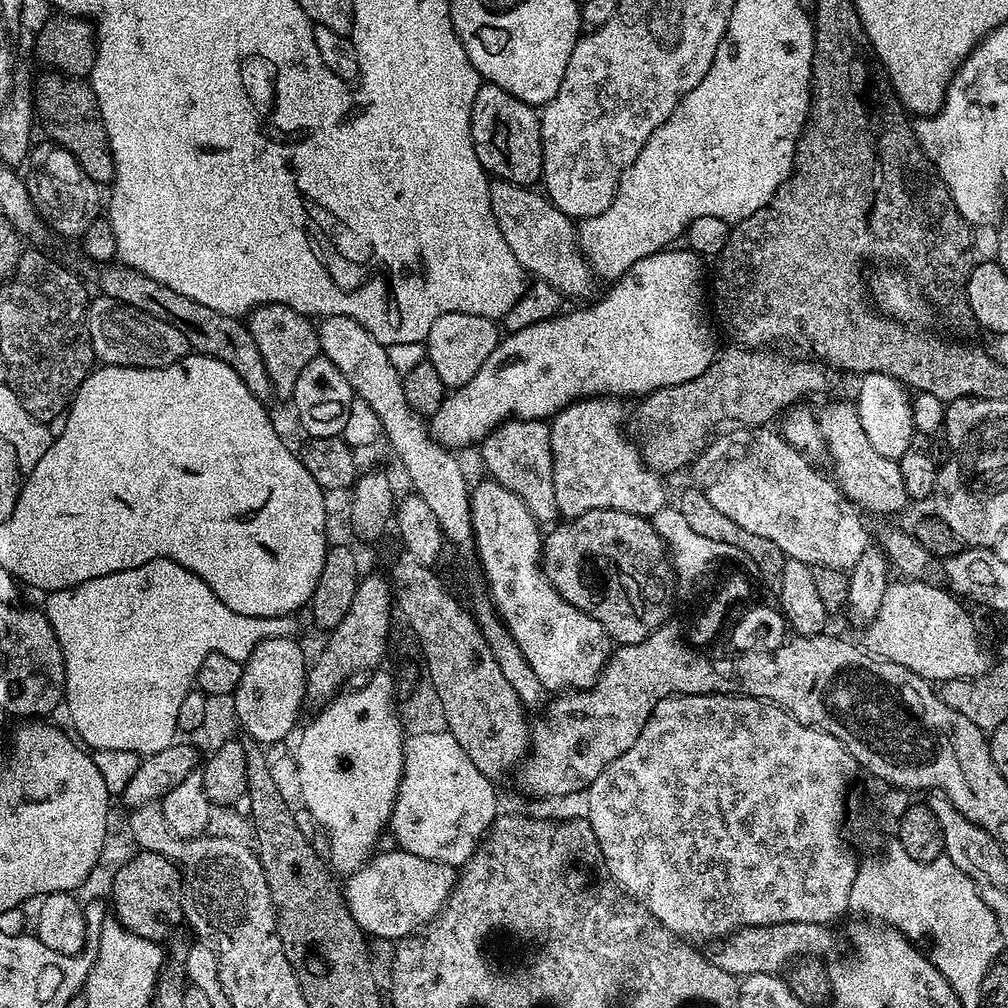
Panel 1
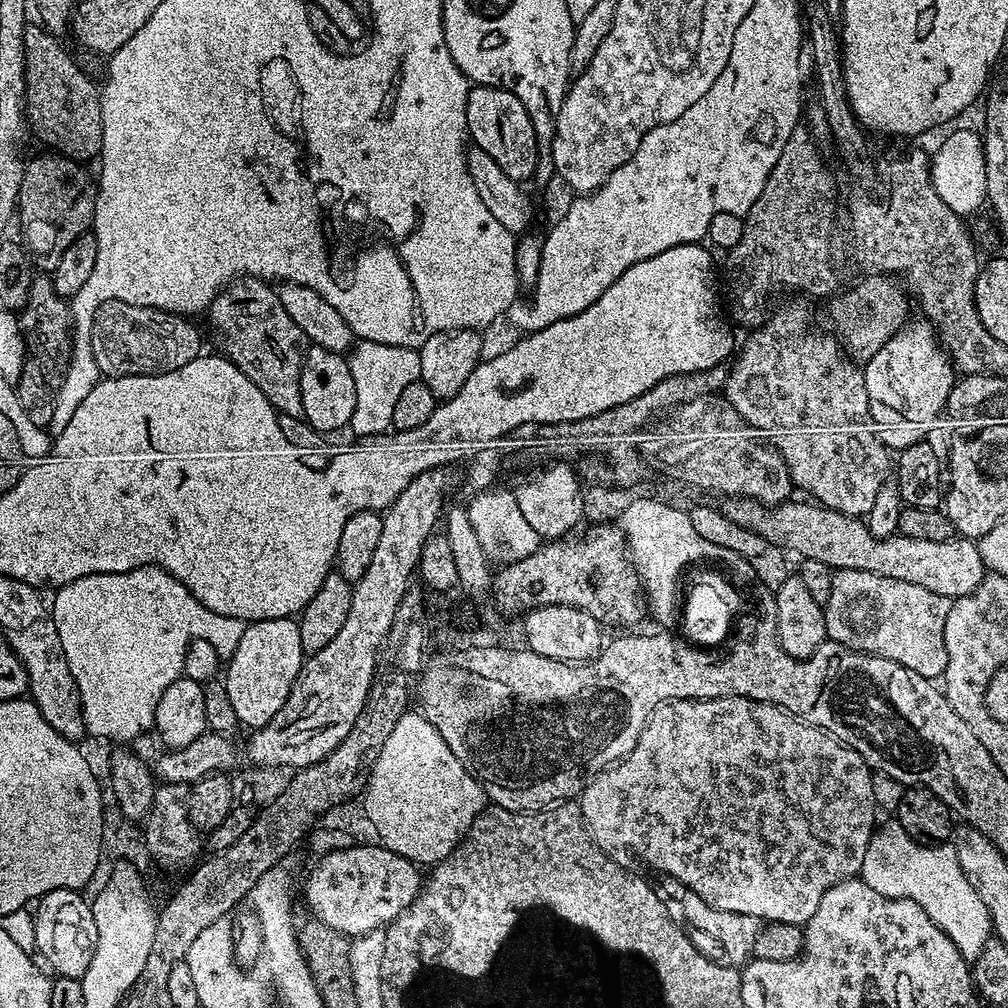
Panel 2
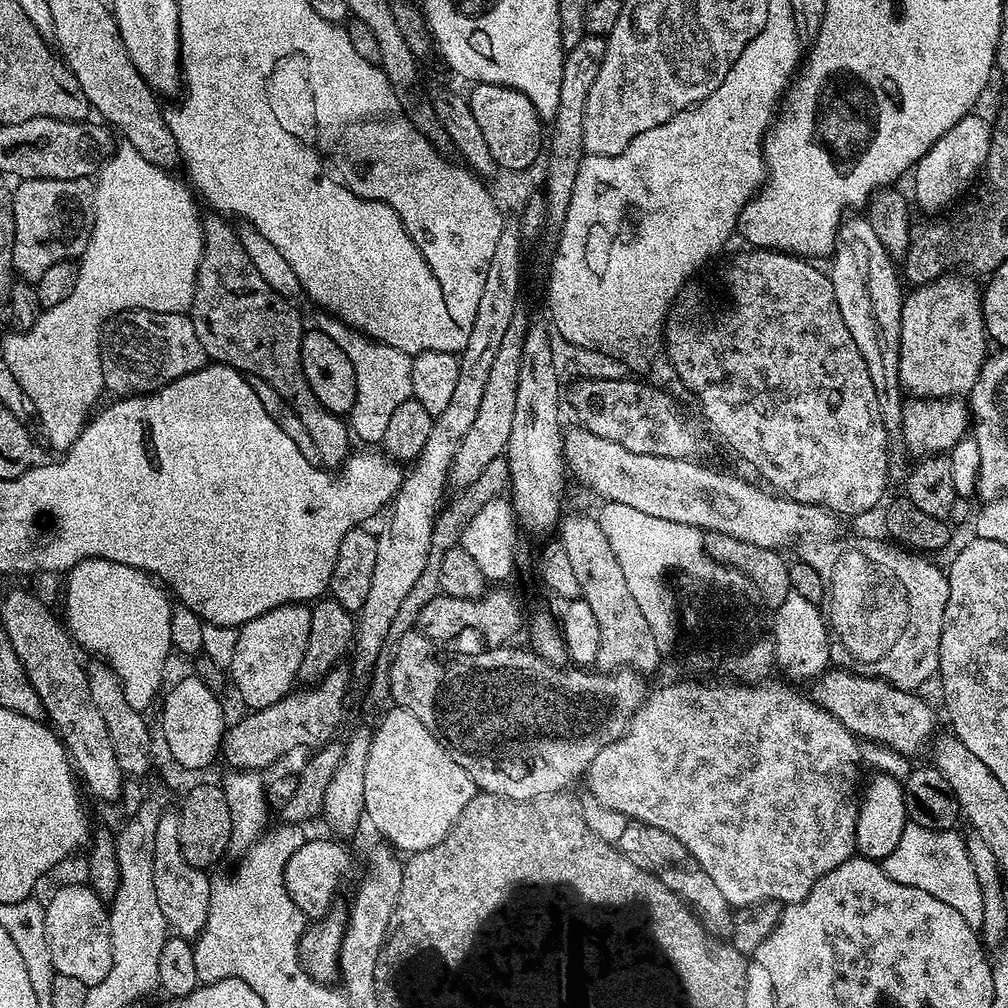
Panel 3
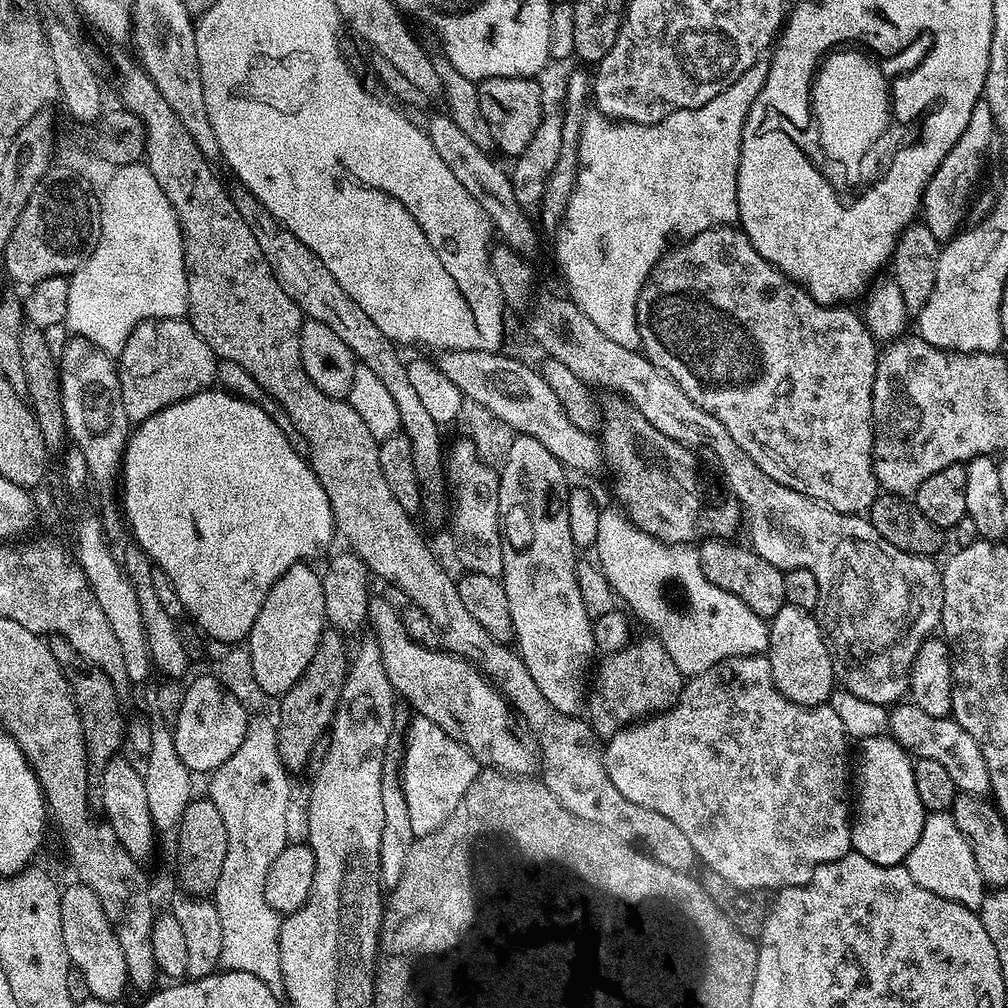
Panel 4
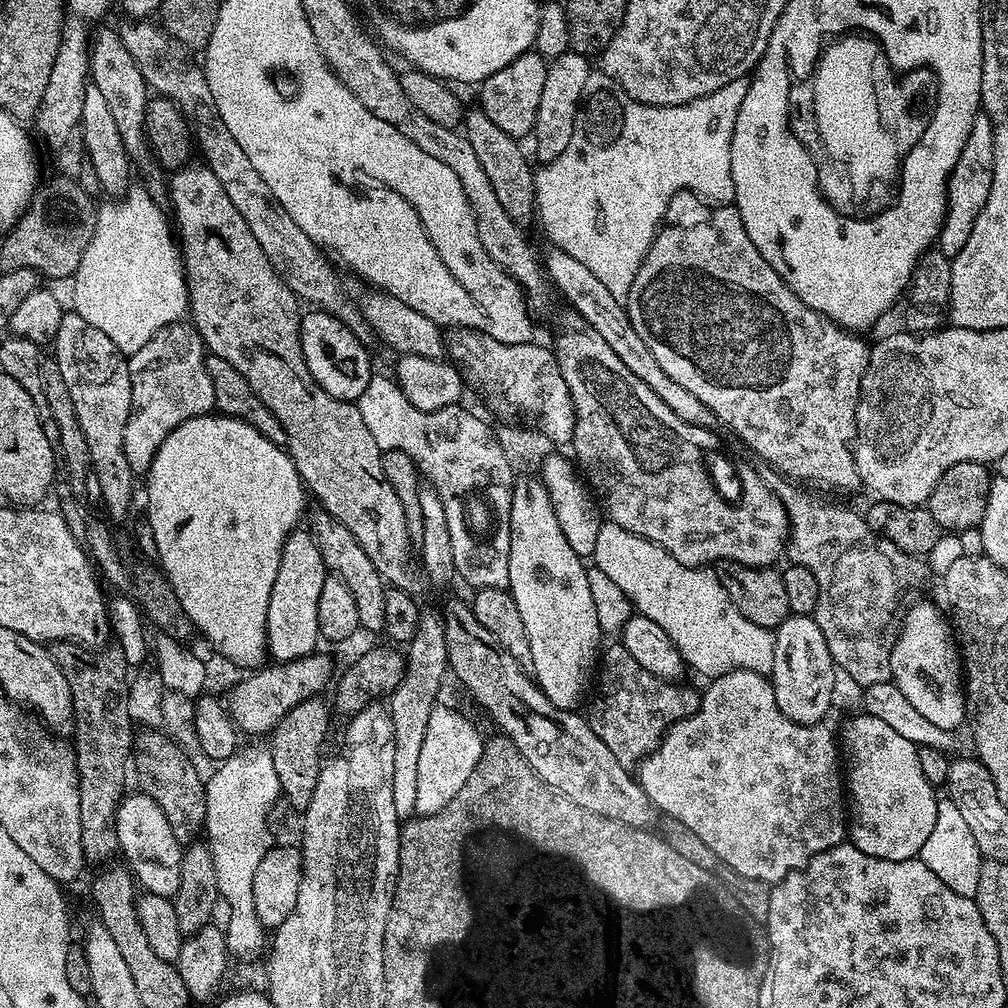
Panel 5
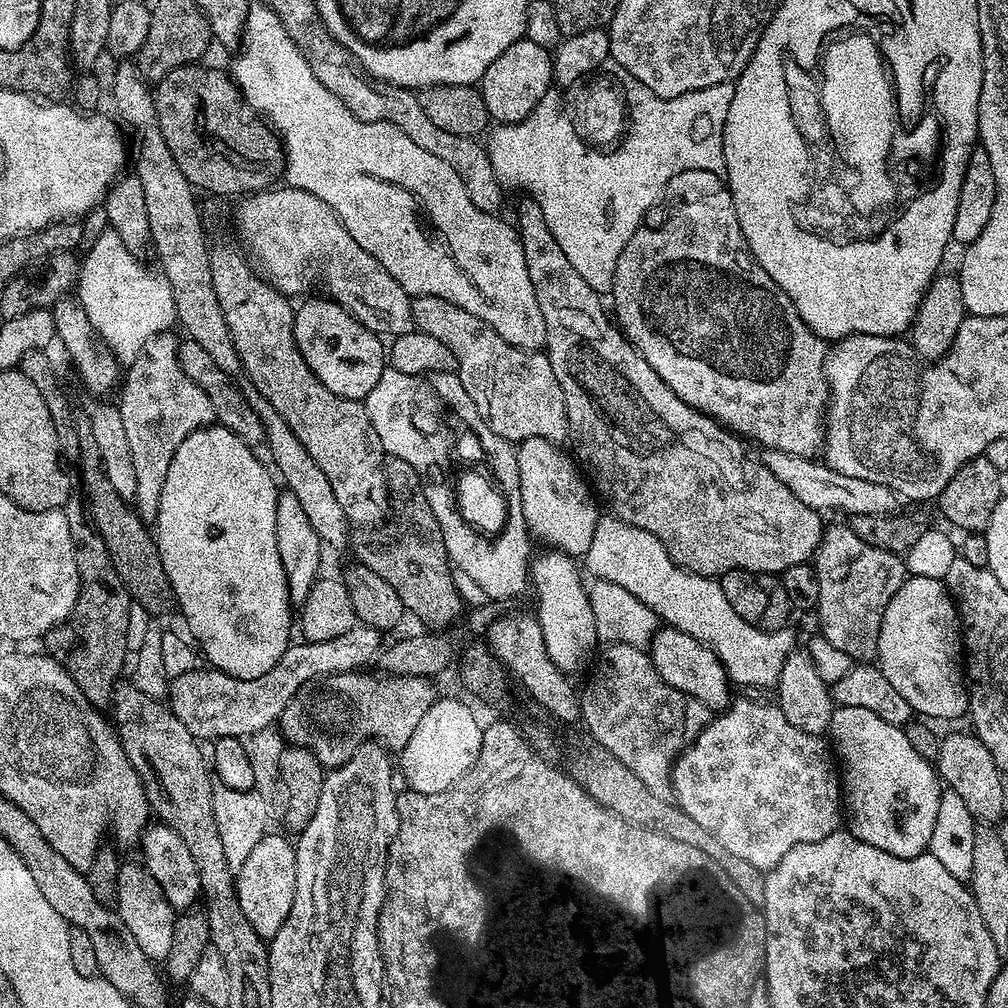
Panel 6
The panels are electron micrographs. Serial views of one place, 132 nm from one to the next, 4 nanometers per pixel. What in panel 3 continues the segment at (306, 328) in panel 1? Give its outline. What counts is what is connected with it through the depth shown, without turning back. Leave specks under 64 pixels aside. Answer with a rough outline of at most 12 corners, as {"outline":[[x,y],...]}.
{"outline":[[202,220],[190,309],[209,361],[291,403],[328,470],[350,428],[302,370],[306,325],[237,229]]}

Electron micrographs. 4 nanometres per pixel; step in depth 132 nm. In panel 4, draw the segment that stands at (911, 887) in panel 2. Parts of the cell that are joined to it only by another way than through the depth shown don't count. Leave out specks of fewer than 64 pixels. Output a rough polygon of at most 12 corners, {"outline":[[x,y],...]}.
{"outline":[[951,811],[925,815],[906,867],[973,910],[986,885]]}

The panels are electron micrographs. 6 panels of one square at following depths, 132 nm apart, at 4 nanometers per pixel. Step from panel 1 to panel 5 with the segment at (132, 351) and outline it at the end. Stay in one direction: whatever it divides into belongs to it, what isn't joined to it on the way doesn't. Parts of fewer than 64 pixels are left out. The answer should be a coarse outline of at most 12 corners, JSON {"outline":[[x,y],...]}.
{"outline":[[191,322],[127,357],[126,461],[148,475],[174,429],[216,408]]}

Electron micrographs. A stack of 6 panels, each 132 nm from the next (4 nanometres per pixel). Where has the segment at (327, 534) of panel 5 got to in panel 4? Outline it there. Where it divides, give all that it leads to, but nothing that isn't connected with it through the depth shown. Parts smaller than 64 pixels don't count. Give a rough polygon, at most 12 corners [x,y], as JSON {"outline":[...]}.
{"outline":[[369,599],[397,697],[485,769],[528,778],[538,749],[469,660]]}

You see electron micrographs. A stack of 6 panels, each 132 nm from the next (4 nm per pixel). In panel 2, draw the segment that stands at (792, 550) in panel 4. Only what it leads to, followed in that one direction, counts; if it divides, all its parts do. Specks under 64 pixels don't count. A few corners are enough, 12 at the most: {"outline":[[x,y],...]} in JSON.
{"outline":[[837,568],[828,640],[943,677],[953,597]]}

